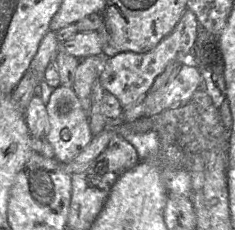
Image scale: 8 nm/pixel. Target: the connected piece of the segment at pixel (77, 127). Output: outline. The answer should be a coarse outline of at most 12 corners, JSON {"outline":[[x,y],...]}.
{"outline":[[54,88],[46,139],[67,163],[93,138],[74,89]]}

